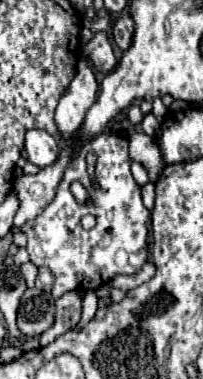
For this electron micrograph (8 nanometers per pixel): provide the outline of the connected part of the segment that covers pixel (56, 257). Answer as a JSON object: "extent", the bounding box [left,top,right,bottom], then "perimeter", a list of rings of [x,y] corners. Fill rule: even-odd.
{"extent":[20,132,150,298],"perimeter":[[[102,132],[94,136],[90,142],[82,144],[80,152],[72,158],[68,168],[64,170],[64,180],[60,180],[60,188],[56,188],[56,196],[48,208],[36,220],[28,220],[20,230],[28,236],[28,254],[36,266],[46,266],[54,274],[52,296],[58,298],[70,290],[96,290],[106,284],[114,274],[134,274],[142,268],[148,256],[148,222],[150,212],[142,204],[140,186],[130,174],[130,154],[128,154],[128,138],[116,132]],[[94,150],[98,154],[96,164],[96,184],[90,180],[86,170],[86,154]],[[70,182],[84,182],[86,190],[92,196],[92,206],[80,206],[70,194]],[[84,214],[96,216],[96,228],[82,230],[80,218]],[[118,254],[124,254],[126,260],[118,260]]]}

